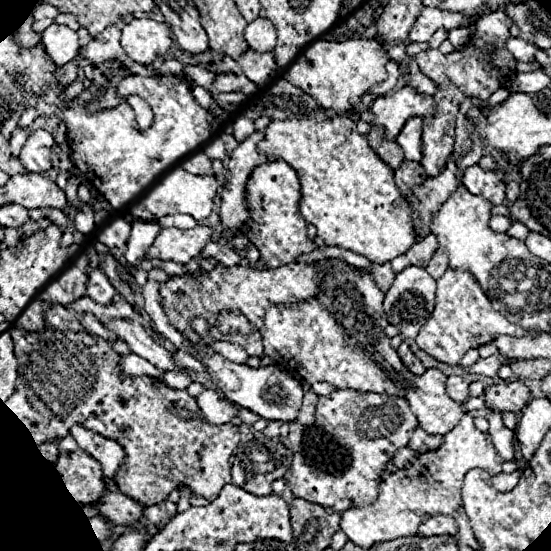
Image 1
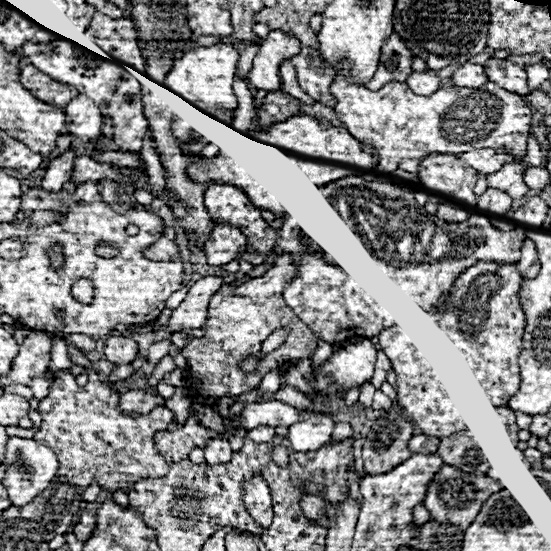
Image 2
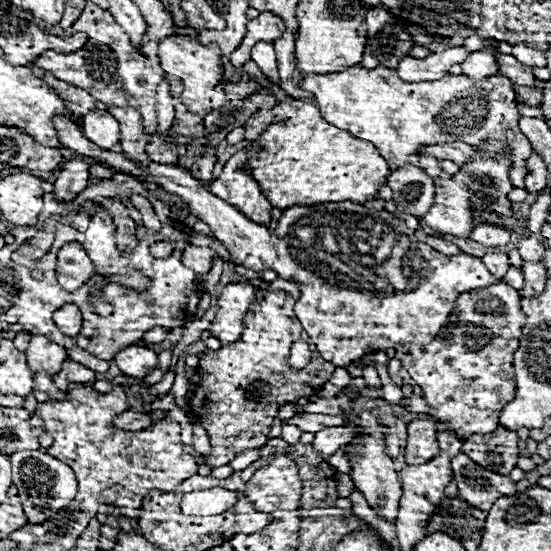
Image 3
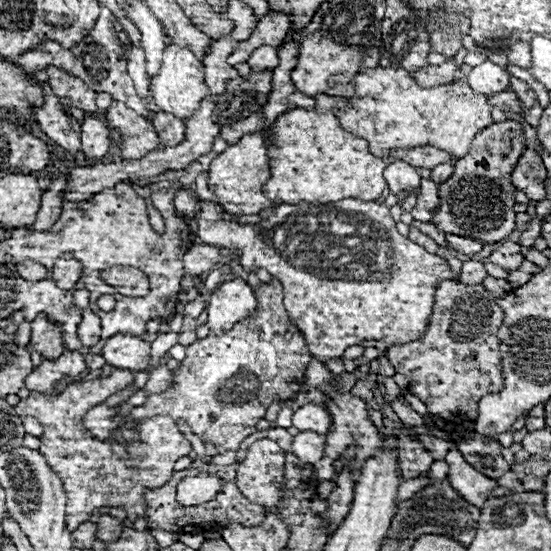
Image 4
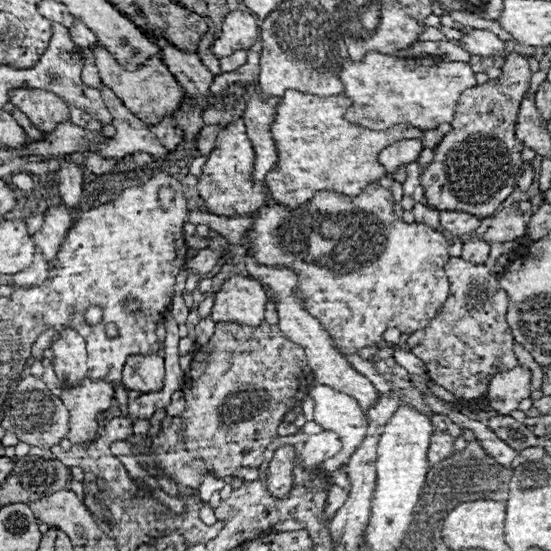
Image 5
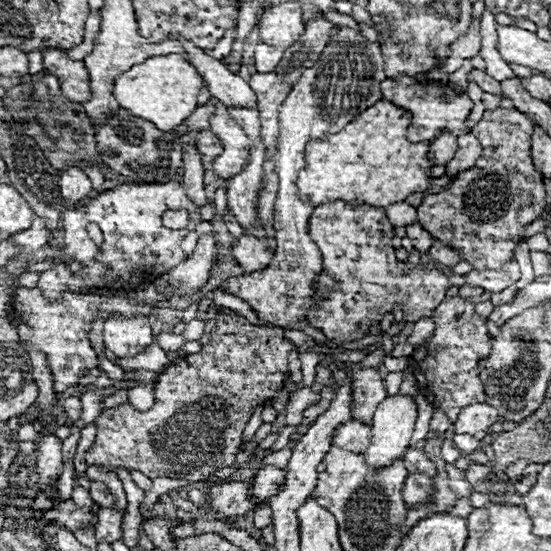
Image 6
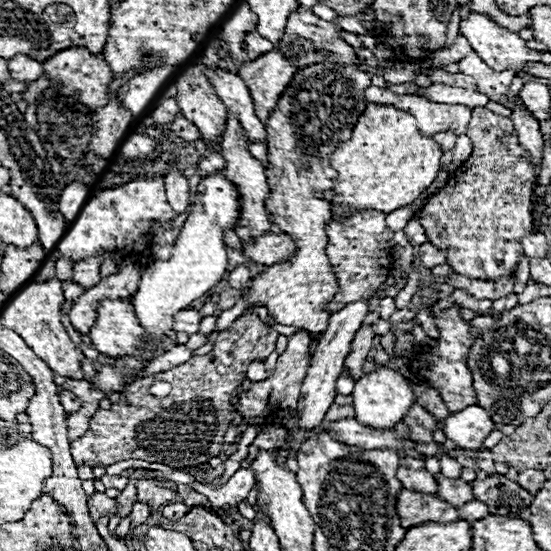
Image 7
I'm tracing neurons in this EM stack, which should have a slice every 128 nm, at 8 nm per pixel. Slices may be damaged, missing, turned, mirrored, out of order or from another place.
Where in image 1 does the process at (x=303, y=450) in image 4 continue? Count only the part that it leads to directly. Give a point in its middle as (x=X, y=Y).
(x=215, y=410)

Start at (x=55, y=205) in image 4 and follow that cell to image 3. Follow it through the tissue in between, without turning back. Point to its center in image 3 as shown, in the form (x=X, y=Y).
(x=74, y=178)

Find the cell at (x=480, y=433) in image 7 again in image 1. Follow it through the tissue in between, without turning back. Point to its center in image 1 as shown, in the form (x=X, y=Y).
(x=431, y=483)

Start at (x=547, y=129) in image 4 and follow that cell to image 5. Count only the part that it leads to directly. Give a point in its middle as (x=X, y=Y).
(x=545, y=97)

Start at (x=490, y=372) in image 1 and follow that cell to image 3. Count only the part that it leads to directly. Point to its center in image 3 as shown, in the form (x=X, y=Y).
(x=486, y=235)

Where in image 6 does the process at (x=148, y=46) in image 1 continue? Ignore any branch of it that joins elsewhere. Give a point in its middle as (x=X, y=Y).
(x=10, y=213)

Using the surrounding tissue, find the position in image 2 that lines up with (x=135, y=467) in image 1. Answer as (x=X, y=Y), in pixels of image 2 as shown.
(x=290, y=528)

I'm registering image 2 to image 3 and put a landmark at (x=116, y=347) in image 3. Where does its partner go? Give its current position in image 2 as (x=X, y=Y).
(x=103, y=335)

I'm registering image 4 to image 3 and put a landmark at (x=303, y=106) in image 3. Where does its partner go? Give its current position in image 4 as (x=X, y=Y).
(x=315, y=113)

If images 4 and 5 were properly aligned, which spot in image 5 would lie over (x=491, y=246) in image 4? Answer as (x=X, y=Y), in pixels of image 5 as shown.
(x=493, y=209)

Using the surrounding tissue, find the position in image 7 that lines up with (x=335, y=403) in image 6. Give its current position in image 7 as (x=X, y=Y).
(x=316, y=390)

